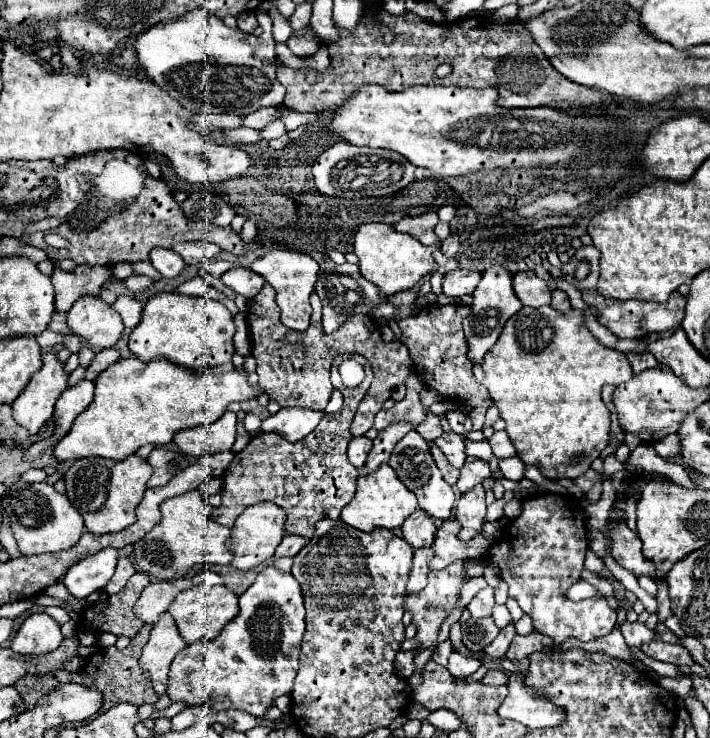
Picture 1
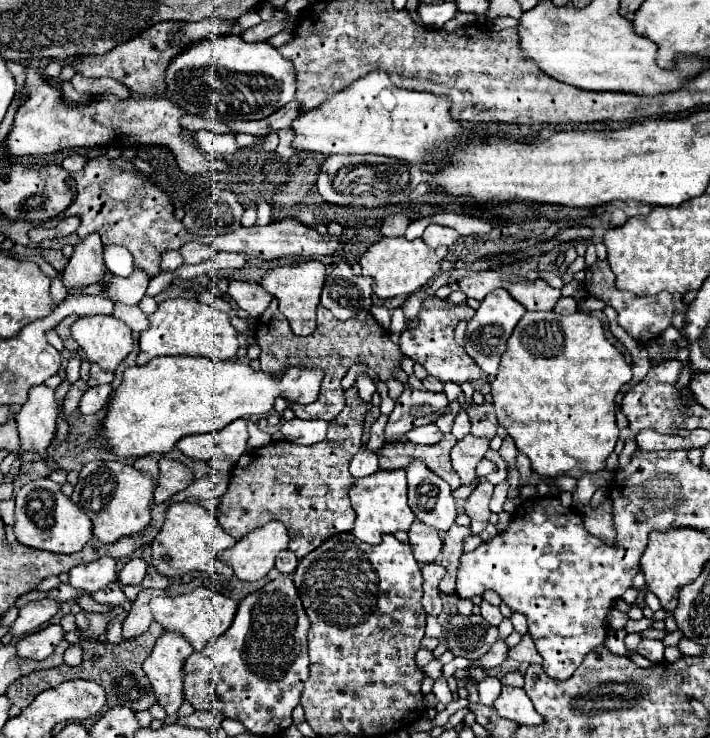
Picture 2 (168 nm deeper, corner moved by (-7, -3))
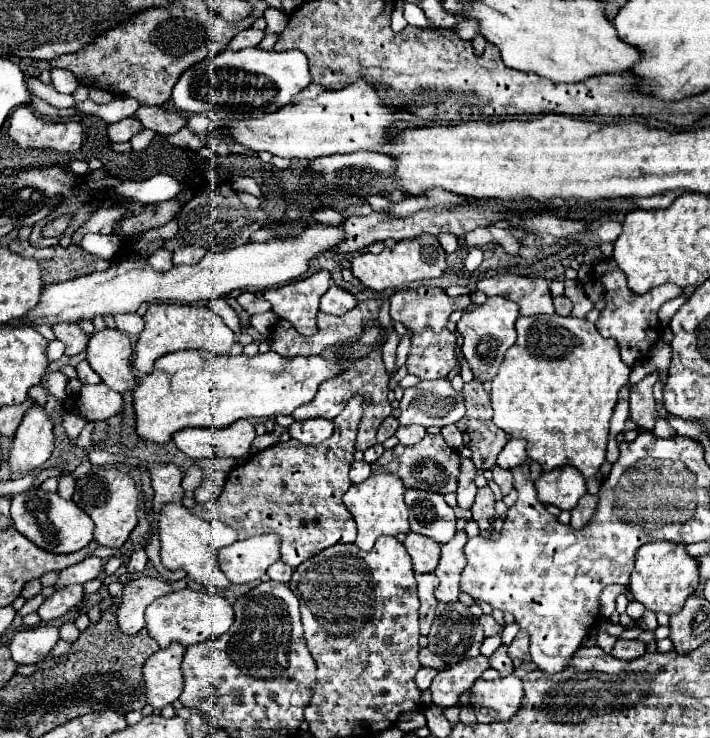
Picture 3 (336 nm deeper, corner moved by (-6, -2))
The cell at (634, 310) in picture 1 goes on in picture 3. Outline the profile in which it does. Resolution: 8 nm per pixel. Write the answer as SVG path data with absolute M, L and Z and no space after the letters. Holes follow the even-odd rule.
M599 259L593 269L591 269L593 277L597 277L605 289L605 309L601 311L601 317L597 321L597 329L603 337L611 337L615 339L621 347L631 347L631 349L639 349L639 351L649 351L657 339L659 339L659 317L657 311L659 307L669 301L679 297L683 291L677 285L661 285L653 291L647 291L643 295L633 293L627 287L627 281L621 273L621 269L617 267L617 263L613 259Z

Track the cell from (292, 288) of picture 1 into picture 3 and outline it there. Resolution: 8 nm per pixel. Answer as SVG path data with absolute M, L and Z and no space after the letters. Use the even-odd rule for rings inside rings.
M317 271L311 277L259 291L263 299L273 305L273 311L287 319L301 335L315 335L315 315L319 311L321 295L331 287L329 271Z

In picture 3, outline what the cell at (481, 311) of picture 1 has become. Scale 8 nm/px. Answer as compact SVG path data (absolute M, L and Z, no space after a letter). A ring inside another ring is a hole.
M487 297L487 301L483 305L479 305L471 313L463 313L463 317L459 319L457 331L463 337L463 355L477 381L485 383L497 375L499 365L505 357L505 351L517 339L517 333L515 333L517 317L519 317L517 303L513 303L505 297Z

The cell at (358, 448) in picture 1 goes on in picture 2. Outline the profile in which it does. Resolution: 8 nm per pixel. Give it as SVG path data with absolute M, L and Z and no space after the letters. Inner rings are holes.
M360 448L360 452L350 462L350 474L354 478L364 478L374 474L376 470L378 470L378 456L366 448Z

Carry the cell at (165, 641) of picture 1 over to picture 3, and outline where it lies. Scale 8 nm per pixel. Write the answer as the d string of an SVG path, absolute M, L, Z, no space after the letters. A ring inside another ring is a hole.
M171 643L165 649L153 653L143 665L143 679L147 687L147 703L155 709L171 705L183 691L181 661L185 647Z

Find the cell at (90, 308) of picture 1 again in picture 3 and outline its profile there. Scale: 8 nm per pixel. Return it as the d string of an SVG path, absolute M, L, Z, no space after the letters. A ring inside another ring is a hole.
M105 327L89 335L87 361L91 369L119 393L133 389L137 383L131 371L131 353L131 341L119 329Z

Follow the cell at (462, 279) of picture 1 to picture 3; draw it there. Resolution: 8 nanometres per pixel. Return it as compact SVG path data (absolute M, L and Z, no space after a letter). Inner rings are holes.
M499 275L479 279L477 289L485 295L501 295L519 305L521 315L543 315L553 313L553 297L549 293L549 283L545 279L519 277L519 275Z

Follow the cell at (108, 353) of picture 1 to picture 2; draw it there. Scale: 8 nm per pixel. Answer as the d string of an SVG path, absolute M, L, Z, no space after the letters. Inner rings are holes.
M92 364L92 368L90 368L90 378L88 378L88 386L110 384L112 380L114 380L114 374L110 374L110 372L102 372L96 364Z

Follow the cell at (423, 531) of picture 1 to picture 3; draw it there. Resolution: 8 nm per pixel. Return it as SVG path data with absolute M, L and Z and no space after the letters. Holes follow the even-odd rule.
M409 531L403 545L405 545L407 553L413 559L415 573L431 573L431 571L435 571L435 567L439 563L439 549L441 549L439 543L435 543L429 537L423 537L423 535L417 535L417 533Z

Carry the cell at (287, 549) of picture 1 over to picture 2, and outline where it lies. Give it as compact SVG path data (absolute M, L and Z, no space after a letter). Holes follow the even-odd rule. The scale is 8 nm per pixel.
M282 550L278 556L276 556L276 570L280 574L292 574L298 566L298 558L290 552L290 550Z

